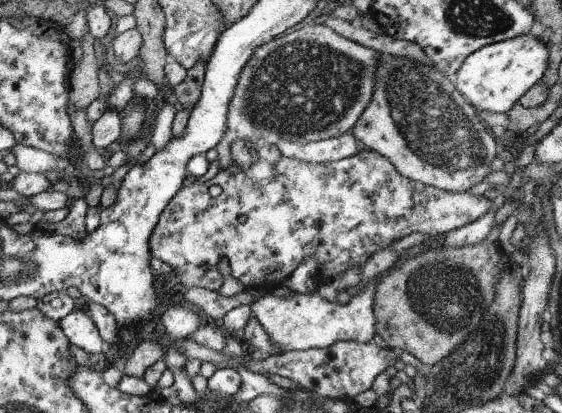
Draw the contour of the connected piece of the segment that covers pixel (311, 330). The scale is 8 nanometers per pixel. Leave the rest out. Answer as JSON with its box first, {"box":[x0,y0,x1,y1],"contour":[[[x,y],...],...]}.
{"box":[249,275,378,355],"contour":[[[377,275],[361,287],[344,305],[324,300],[317,291],[312,294],[290,292],[287,297],[261,294],[249,306],[251,316],[258,320],[262,330],[268,334],[272,346],[278,348],[278,355],[284,352],[328,348],[342,341],[370,343],[375,334],[372,302],[374,302],[375,286],[378,284],[376,278],[378,278]]]}

